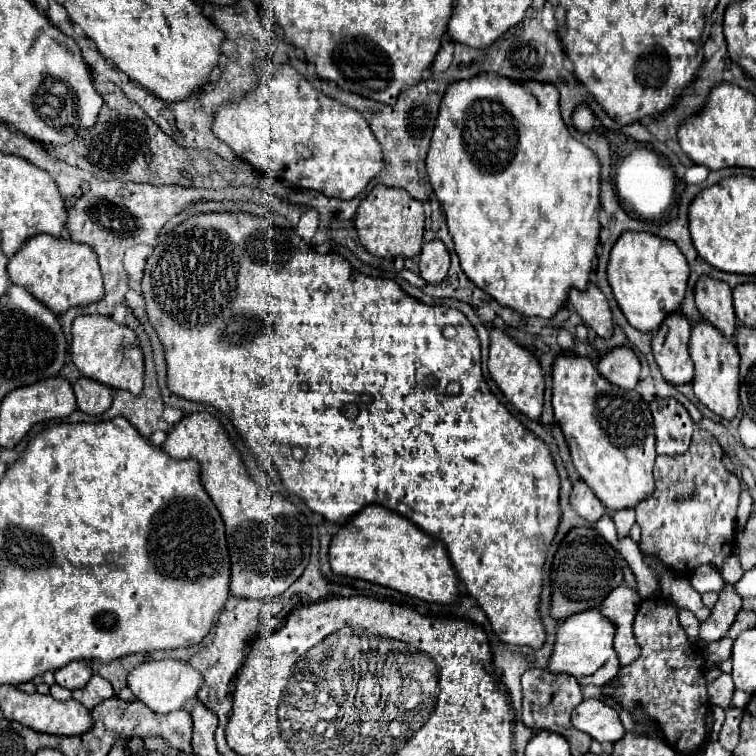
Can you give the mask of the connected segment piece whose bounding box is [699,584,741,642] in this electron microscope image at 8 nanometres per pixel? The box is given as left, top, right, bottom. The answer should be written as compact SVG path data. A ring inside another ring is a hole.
M727 584L727 588L719 594L719 600L717 600L715 608L711 610L711 616L701 624L699 636L705 642L715 642L717 638L721 638L729 630L729 626L733 624L735 614L739 610L741 610L741 598Z

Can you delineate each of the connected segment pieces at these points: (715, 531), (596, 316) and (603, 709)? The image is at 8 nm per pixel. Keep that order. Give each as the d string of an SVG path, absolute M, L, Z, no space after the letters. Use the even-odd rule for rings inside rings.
M695 428L685 454L657 456L653 470L655 490L635 506L637 524L641 526L639 548L659 556L673 572L689 574L703 564L721 568L723 558L733 552L733 524L741 482L723 466L721 456L723 450L717 438L705 428Z
M587 284L585 290L571 288L569 304L583 318L583 322L591 326L601 338L609 338L613 334L613 318L609 304L595 284Z
M597 698L583 700L573 710L571 722L581 732L587 732L589 736L593 736L597 742L617 742L625 734L619 714Z

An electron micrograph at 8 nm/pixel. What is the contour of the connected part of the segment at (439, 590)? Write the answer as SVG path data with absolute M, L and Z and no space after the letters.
M369 504L339 526L337 534L331 536L329 566L335 574L381 584L425 602L451 604L459 594L459 580L445 546L417 528L411 520L379 504Z

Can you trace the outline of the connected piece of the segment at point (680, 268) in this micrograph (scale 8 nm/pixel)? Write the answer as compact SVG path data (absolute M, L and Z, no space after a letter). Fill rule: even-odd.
M623 232L611 248L607 262L607 280L613 296L633 328L653 332L659 328L661 318L679 310L685 296L689 266L681 250L671 240L659 238L649 232Z

